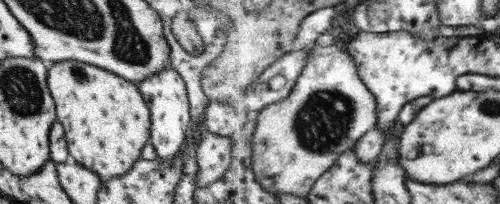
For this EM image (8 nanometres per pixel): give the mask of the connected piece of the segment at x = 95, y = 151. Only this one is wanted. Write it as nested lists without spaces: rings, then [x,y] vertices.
[[[78,61],[53,63],[47,70],[46,82],[54,102],[55,120],[63,128],[69,160],[91,170],[101,183],[126,174],[133,163],[139,160],[150,132],[148,107],[137,85],[110,71]]]

